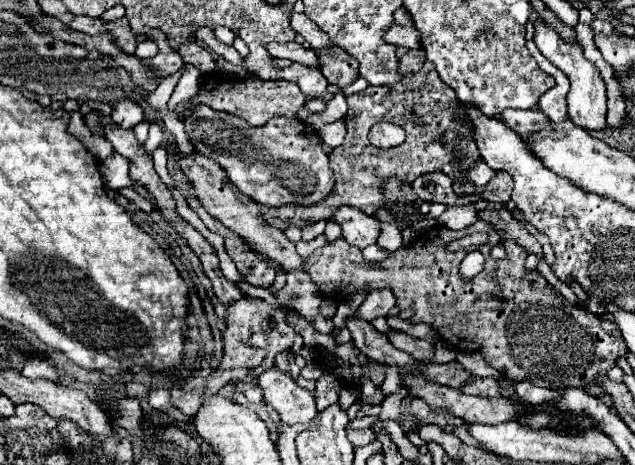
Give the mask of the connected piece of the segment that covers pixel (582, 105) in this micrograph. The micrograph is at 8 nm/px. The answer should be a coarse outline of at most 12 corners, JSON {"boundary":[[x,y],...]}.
{"boundary":[[541,19],[537,49],[571,81],[567,117],[585,131],[607,125],[605,83],[579,43]]}

